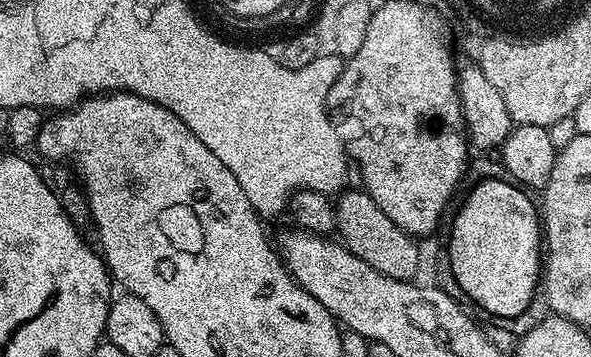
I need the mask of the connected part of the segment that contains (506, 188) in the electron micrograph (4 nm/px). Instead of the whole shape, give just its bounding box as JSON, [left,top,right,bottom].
[448,178,544,322]

